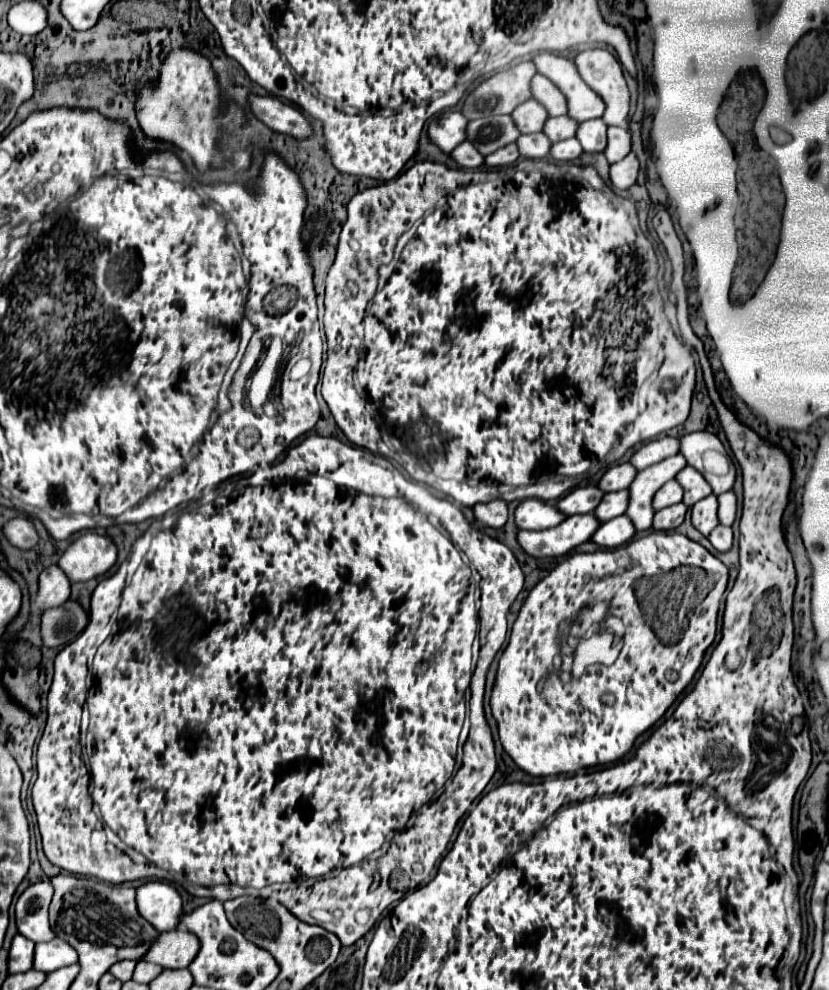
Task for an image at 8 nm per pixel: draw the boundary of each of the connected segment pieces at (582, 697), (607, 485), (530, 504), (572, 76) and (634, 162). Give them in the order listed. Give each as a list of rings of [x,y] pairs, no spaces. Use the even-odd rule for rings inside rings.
[[[649,532],[629,542],[627,546],[619,546],[613,550],[597,550],[591,554],[577,552],[567,560],[563,560],[561,564],[557,564],[527,594],[517,614],[517,620],[513,622],[509,644],[499,658],[497,678],[489,700],[491,714],[497,722],[501,746],[517,764],[517,768],[521,768],[531,776],[545,778],[545,776],[577,772],[581,768],[593,768],[593,766],[603,766],[621,760],[631,750],[637,736],[647,732],[657,720],[665,716],[669,706],[691,684],[693,676],[701,668],[703,656],[715,640],[719,602],[723,592],[727,590],[727,582],[729,582],[729,568],[699,542],[693,542],[691,538],[679,532],[669,532],[669,534]],[[639,578],[647,578],[649,588],[651,586],[665,588],[663,594],[665,604],[655,604],[655,606],[649,604],[649,624],[645,624],[643,612],[633,594],[634,584]],[[597,581],[600,581],[600,595],[606,594],[606,600],[611,601],[612,614],[621,618],[627,628],[623,636],[623,648],[619,658],[611,666],[599,666],[593,678],[583,678],[581,682],[565,684],[553,674],[553,658],[557,654],[559,626],[561,622],[577,616],[577,608],[581,608],[589,596],[587,584]]]
[[[625,462],[625,464],[617,464],[617,466],[609,468],[599,484],[601,484],[601,490],[617,492],[617,490],[629,488],[631,482],[635,480],[635,476],[637,476],[637,468],[631,462]]]
[[[525,500],[515,510],[515,524],[521,530],[545,530],[563,522],[567,514],[543,500]]]
[[[543,52],[537,54],[533,62],[539,74],[545,74],[561,88],[561,92],[569,102],[569,116],[573,116],[573,120],[585,122],[603,116],[605,102],[583,82],[573,58]]]
[[[631,152],[627,158],[611,166],[611,184],[619,190],[627,190],[637,182],[639,176],[639,158]]]

